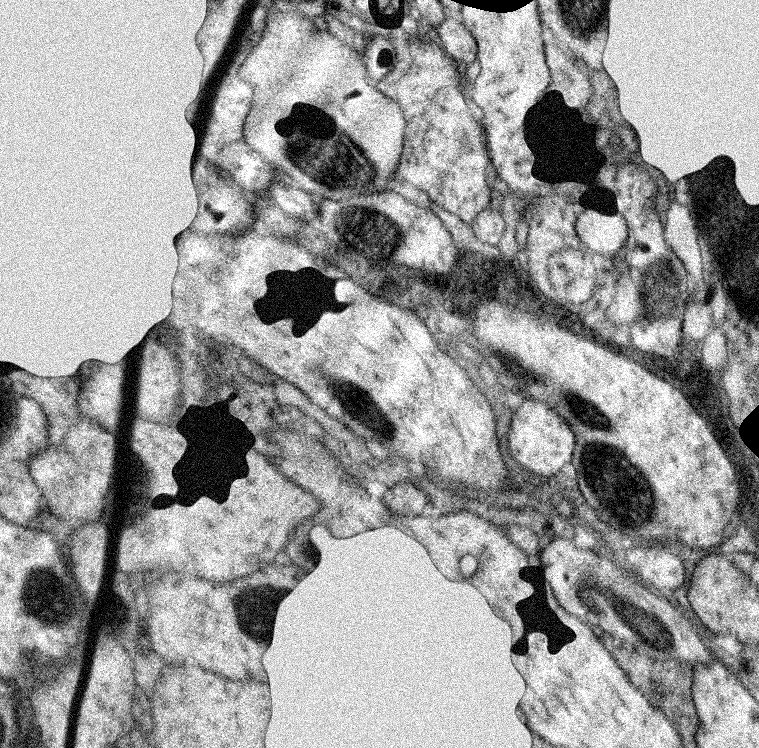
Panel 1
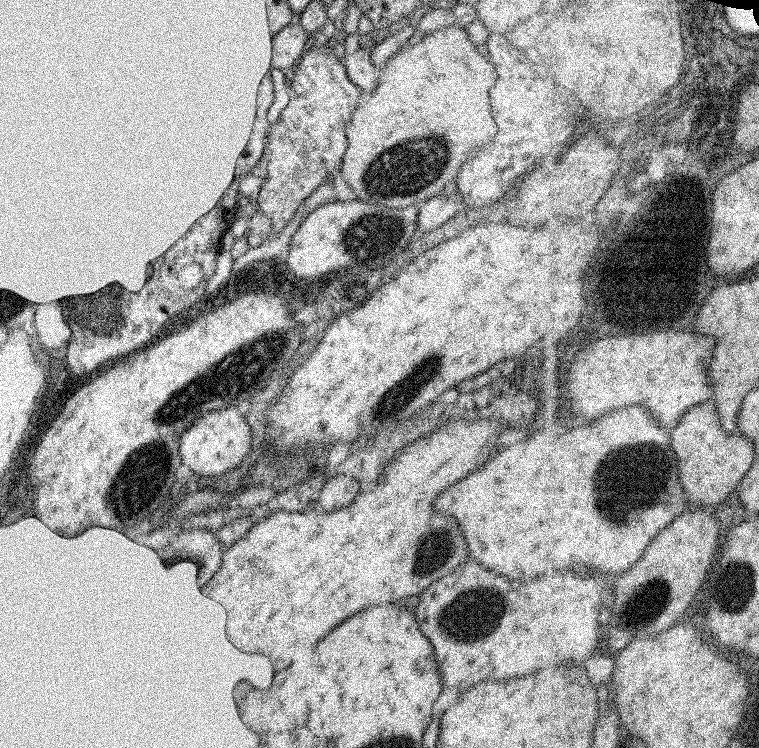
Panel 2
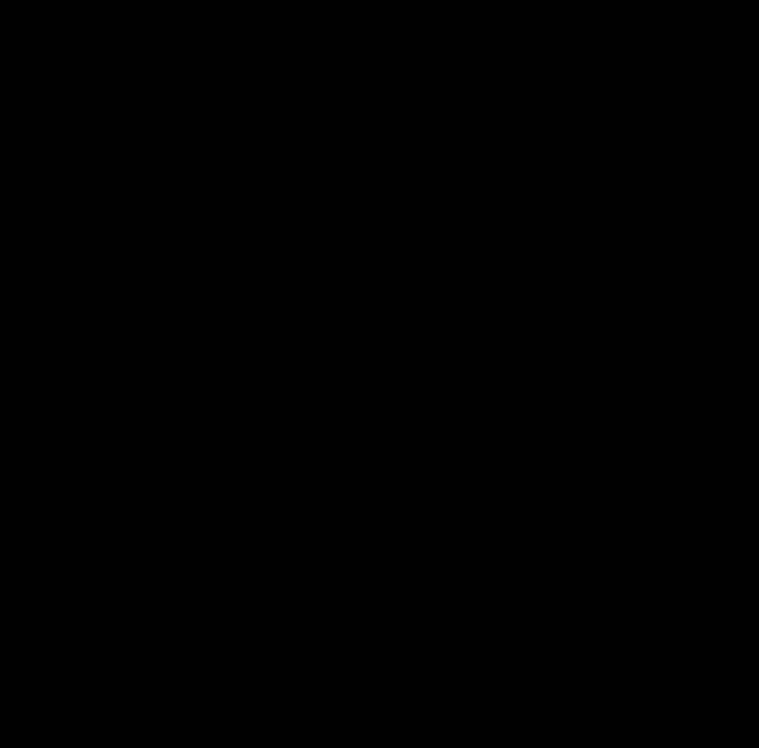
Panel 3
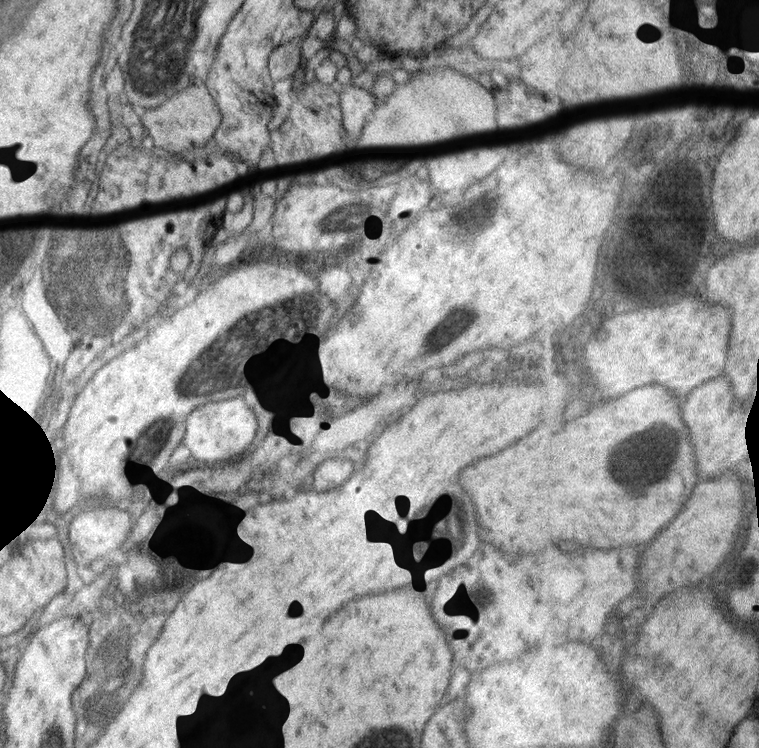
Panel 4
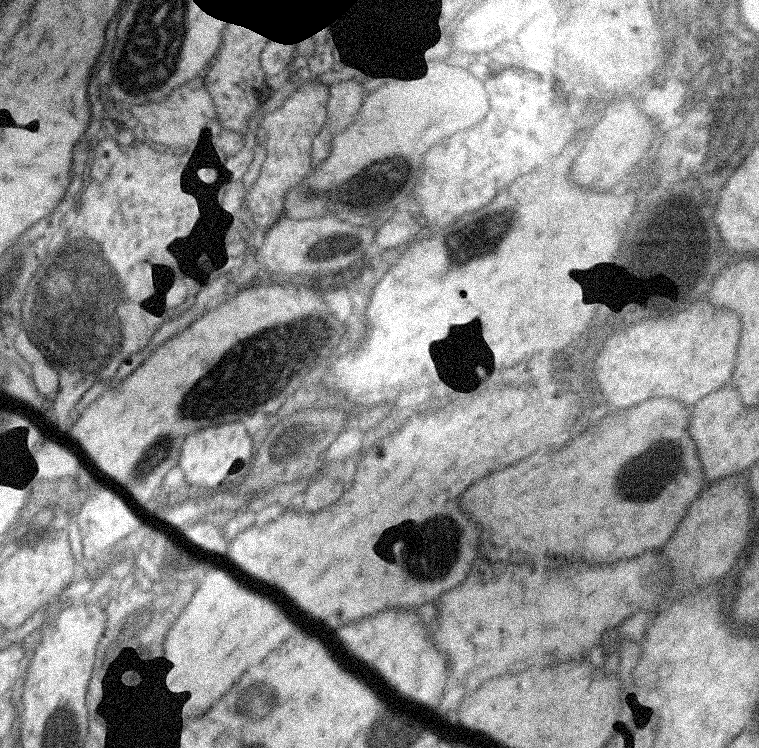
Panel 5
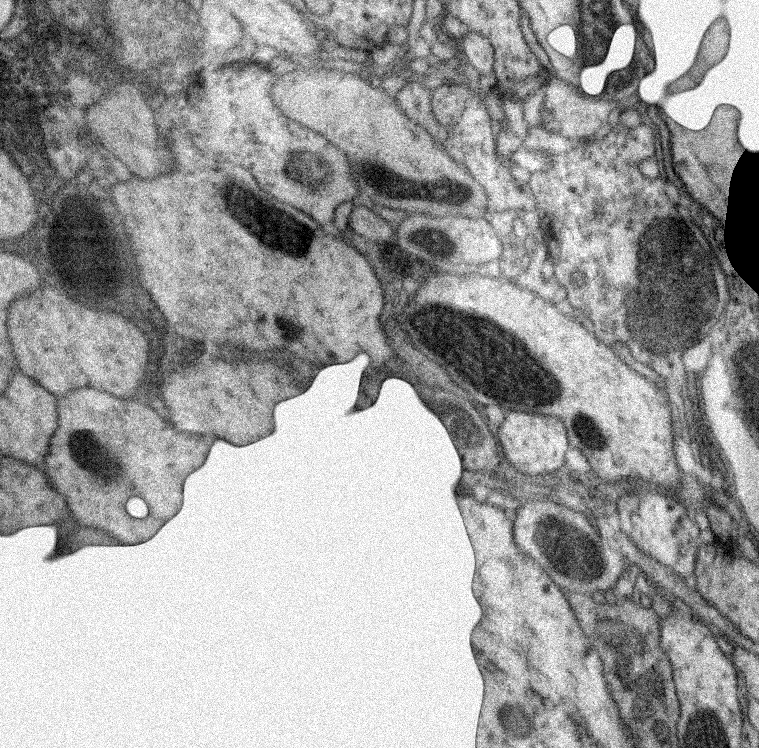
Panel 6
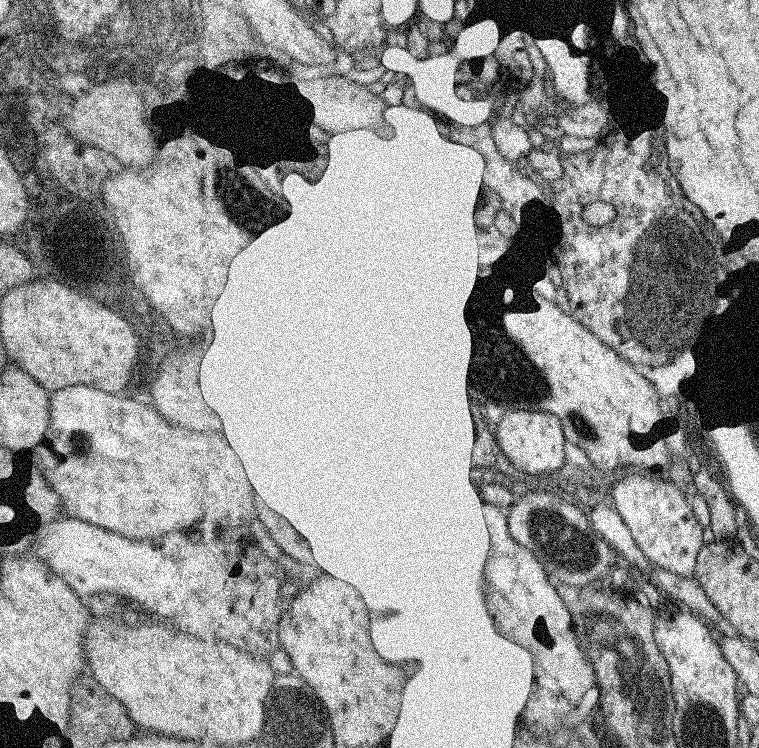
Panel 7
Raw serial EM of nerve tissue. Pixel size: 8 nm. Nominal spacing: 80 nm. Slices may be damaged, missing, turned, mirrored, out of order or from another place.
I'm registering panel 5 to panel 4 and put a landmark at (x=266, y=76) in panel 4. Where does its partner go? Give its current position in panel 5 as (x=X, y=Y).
(x=261, y=67)

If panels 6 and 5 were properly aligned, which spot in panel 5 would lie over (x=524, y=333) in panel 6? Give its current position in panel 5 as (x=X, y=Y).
(x=228, y=343)

